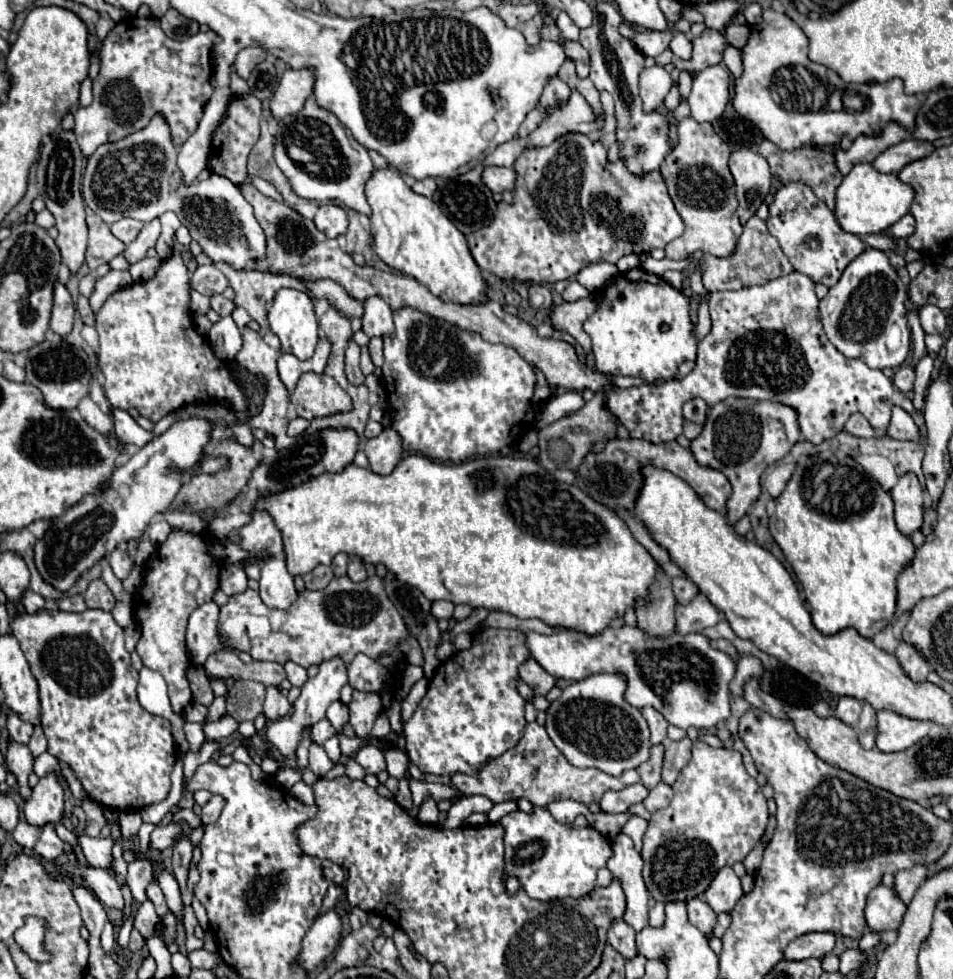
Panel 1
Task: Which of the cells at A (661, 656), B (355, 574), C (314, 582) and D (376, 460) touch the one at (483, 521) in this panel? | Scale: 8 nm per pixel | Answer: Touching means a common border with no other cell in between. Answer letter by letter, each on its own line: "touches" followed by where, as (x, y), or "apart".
A: touches (584, 631)
B: touches (358, 558)
C: touches (314, 567)
D: touches (391, 471)

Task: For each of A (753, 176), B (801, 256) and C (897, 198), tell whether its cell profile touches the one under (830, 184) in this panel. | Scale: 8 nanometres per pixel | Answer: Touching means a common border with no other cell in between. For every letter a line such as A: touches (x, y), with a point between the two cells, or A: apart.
A: touches (766, 161)
B: touches (811, 190)
C: touches (835, 193)

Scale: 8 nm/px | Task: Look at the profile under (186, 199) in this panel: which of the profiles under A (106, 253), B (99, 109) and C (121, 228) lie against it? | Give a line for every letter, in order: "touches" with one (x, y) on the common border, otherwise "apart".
A: touches (104, 221)
B: touches (137, 131)
C: touches (128, 217)

